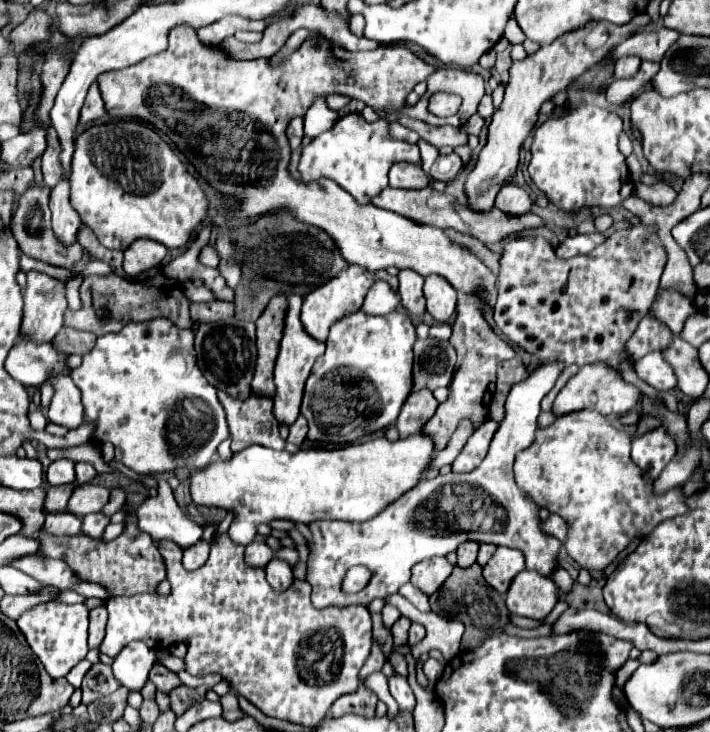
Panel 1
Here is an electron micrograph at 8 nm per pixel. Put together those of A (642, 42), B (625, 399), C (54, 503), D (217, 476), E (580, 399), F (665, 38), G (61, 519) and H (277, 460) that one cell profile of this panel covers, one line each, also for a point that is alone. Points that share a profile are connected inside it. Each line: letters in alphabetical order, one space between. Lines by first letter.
A F
B E
C
D H
G

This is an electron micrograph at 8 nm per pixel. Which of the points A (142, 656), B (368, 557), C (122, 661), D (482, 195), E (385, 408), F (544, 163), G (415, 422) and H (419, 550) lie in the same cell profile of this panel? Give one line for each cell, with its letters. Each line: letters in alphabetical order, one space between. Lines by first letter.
A C
B H
D
E
F
G

